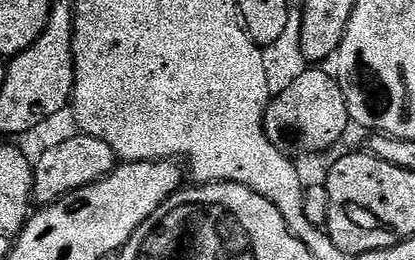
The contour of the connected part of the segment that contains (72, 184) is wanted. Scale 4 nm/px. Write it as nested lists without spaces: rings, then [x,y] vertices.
[[[77,132],[75,136],[50,146],[40,158],[35,158],[32,188],[37,206],[43,207],[61,201],[66,195],[108,176],[116,168],[116,152],[107,143],[102,143],[102,139],[94,139],[82,132]]]

